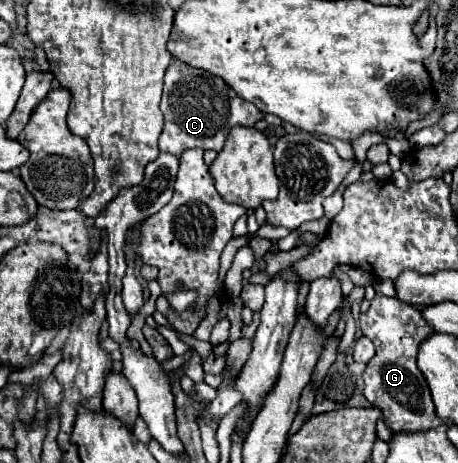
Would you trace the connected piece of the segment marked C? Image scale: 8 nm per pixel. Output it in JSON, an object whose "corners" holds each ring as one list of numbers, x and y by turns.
{"corners":[[173,60,167,68,161,112,165,116,165,126,159,138,159,148,175,158,189,148,219,152,233,126,255,126,255,122,263,118,263,114,251,102,239,98,221,78,207,74,205,70,195,70,179,60]]}

